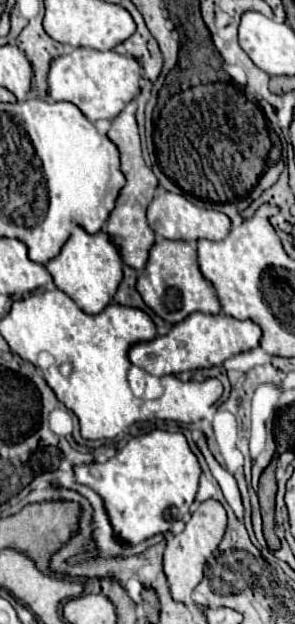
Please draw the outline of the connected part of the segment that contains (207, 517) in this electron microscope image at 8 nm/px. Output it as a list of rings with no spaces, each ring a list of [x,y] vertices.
[[[209,499],[209,501],[203,501],[195,509],[191,519],[185,523],[185,529],[179,535],[171,537],[171,541],[167,541],[167,547],[163,553],[163,569],[165,569],[167,581],[171,587],[171,595],[175,601],[191,603],[191,593],[199,585],[199,581],[203,579],[207,557],[221,543],[225,527],[227,527],[227,513],[225,513],[223,505],[215,499]]]

